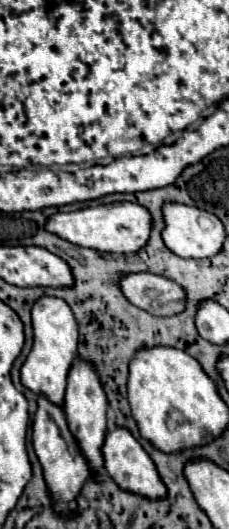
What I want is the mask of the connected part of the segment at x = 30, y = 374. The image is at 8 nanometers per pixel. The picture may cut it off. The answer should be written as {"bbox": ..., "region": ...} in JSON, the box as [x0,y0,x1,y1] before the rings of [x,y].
{"bbox":[20,297,78,407],"region":[[[42,297],[34,303],[32,325],[34,325],[34,345],[20,369],[22,385],[26,385],[30,391],[34,391],[38,395],[44,395],[50,403],[62,407],[64,391],[66,391],[66,377],[68,377],[74,361],[78,359],[78,355],[76,355],[76,347],[78,347],[76,319],[64,299]]]}

